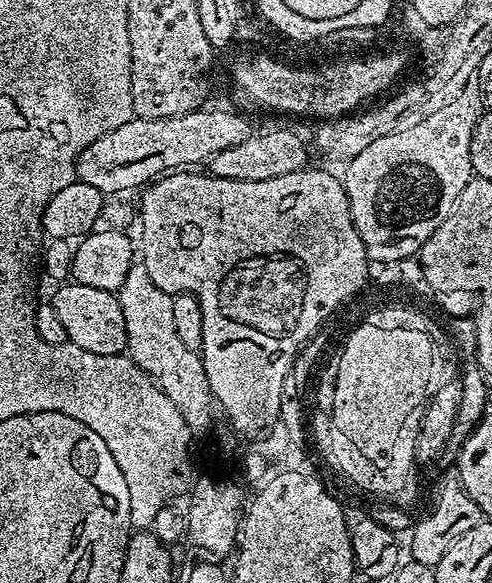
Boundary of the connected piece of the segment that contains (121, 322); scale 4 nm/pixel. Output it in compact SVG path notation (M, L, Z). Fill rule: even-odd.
M73 281L56 285L54 289L55 295L50 295L49 301L65 327L70 345L85 348L85 352L97 352L101 356L122 355L126 351L125 312L121 312L121 304L112 291L88 288Z

